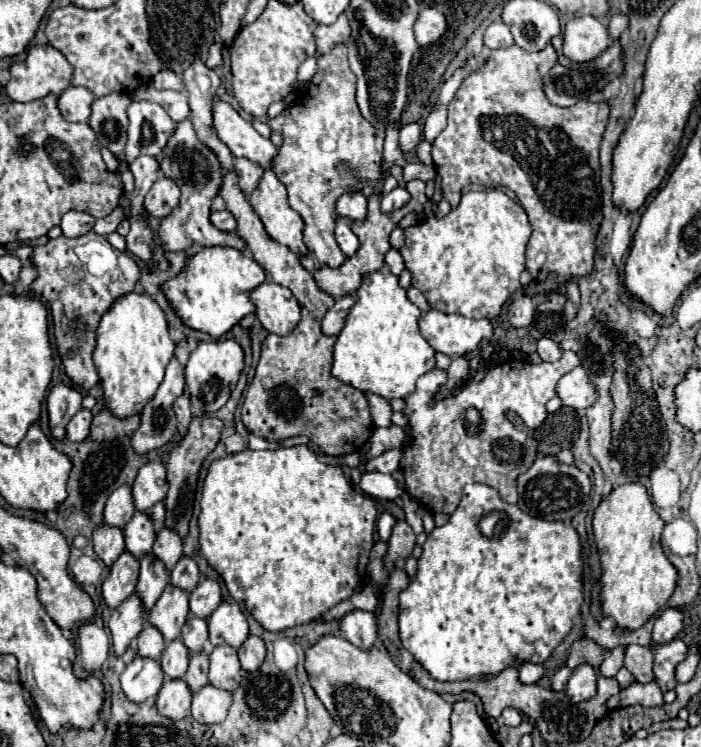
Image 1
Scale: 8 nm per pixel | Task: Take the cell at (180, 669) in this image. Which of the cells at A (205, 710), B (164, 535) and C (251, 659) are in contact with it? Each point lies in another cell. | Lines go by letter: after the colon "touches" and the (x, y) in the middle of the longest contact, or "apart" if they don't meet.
A: apart
B: apart
C: apart

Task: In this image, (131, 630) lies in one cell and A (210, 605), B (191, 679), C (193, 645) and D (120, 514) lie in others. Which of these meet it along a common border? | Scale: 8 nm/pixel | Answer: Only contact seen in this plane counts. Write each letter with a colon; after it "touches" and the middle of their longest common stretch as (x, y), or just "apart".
A: apart
B: apart
C: apart
D: apart

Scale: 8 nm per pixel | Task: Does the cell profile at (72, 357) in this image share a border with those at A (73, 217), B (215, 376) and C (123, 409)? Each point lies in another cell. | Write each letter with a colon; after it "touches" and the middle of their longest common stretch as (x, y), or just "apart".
A: touches (73, 237)
B: apart
C: touches (96, 334)

